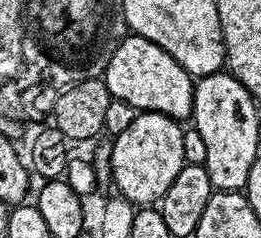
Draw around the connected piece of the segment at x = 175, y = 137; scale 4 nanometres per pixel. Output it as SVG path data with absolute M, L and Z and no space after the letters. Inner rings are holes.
M144 111L137 115L124 129L124 133L113 136L114 148L110 151L110 175L118 186L117 194L133 205L154 205L176 181L176 173L186 163L184 157L183 128L179 120L170 119L155 111Z

